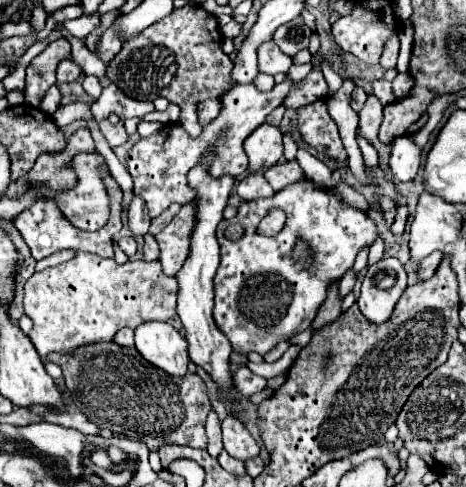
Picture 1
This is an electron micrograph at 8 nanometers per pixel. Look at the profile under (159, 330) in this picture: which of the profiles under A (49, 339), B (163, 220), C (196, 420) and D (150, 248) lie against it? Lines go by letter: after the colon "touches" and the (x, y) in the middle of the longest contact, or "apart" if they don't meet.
A: touches (150, 321)
B: apart
C: touches (157, 366)
D: apart

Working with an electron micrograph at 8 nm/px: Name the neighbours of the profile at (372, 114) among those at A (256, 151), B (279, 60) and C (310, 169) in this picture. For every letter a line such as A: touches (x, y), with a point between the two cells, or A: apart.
A: apart
B: apart
C: apart

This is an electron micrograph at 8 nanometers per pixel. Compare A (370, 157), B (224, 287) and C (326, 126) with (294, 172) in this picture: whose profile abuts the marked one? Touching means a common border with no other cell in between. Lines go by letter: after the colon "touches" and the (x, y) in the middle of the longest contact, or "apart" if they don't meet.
A: apart
B: touches (290, 184)
C: apart

